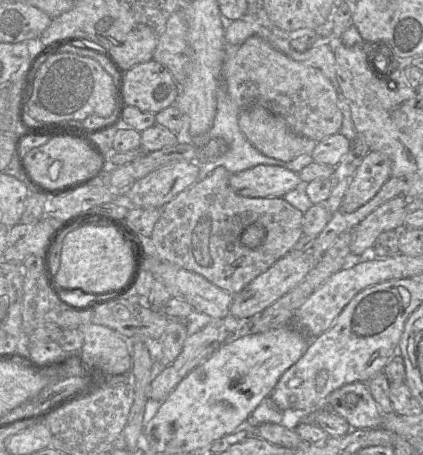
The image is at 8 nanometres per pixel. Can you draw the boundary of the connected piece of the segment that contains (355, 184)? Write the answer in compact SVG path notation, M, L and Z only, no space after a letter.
M370 151L357 168L339 210L352 213L371 200L391 177L392 162L381 152Z

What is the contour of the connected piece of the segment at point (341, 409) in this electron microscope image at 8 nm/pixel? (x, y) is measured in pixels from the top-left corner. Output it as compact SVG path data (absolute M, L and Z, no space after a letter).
M366 383L341 386L326 397L324 407L345 418L352 429L381 428L383 413Z

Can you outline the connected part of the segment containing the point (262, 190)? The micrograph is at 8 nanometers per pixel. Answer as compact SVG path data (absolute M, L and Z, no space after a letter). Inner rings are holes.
M264 164L231 174L229 184L240 196L259 198L283 197L305 185L298 173L281 166Z

